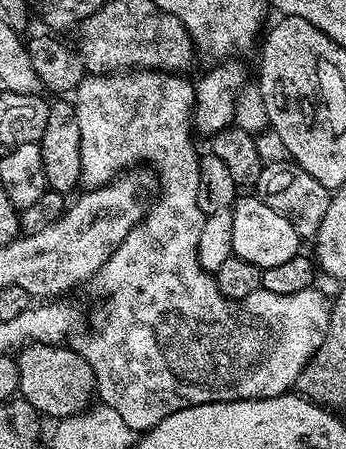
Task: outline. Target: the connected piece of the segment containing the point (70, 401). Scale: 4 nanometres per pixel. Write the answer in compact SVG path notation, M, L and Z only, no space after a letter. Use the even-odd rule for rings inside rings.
M30 343L16 352L19 367L20 398L28 401L37 414L60 421L79 414L94 402L96 379L91 365L69 345Z

